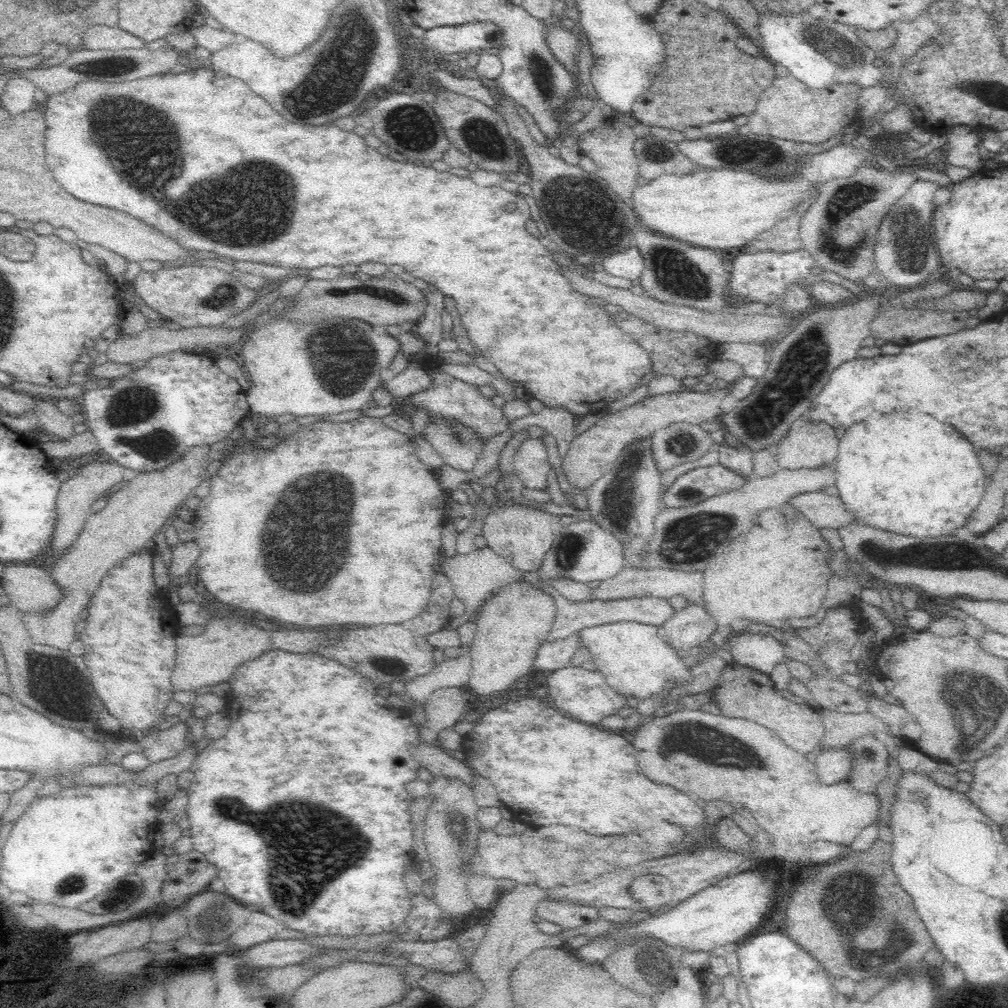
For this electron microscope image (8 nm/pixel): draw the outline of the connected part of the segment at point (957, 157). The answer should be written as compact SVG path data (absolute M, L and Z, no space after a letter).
M956 125L945 130L947 143L950 145L948 150L947 164L955 167L969 168L973 172L979 172L985 165L980 163L984 152L980 150L979 133L972 130L972 127L966 125Z

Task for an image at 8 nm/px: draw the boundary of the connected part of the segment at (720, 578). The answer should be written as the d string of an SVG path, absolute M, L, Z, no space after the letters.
M778 509L760 512L753 520L754 526L748 534L738 536L730 542L732 548L714 558L714 562L702 571L702 601L704 610L716 621L719 629L730 629L736 618L750 622L769 624L775 620L806 618L822 608L831 577L827 566L828 552L831 547L822 539L818 529L804 516L796 520L786 520L786 515Z

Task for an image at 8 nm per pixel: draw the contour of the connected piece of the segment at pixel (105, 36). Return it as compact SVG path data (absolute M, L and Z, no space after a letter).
M90 25L82 46L90 50L144 49L145 42L119 26Z

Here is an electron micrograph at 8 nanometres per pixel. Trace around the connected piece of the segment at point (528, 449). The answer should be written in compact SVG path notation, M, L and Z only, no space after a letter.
M528 438L519 444L513 460L514 474L520 477L525 486L544 489L546 477L551 470L548 451L544 441L539 438Z

